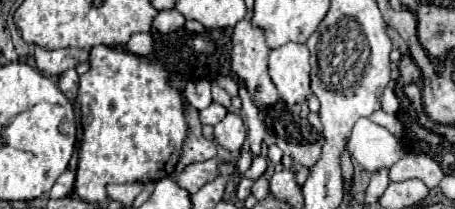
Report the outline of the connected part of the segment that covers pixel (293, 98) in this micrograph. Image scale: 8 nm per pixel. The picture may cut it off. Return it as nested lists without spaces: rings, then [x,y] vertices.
[[[287,43],[269,53],[269,75],[287,105],[303,103],[311,95],[309,49],[301,43]]]

